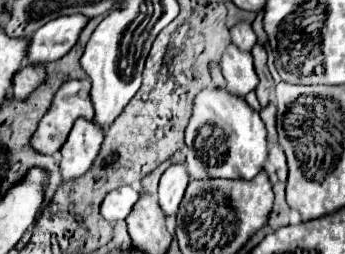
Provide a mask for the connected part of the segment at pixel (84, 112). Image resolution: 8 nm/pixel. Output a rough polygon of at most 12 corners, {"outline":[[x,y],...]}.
{"outline":[[68,80],[32,148],[56,154],[78,118],[92,120],[90,80]]}

